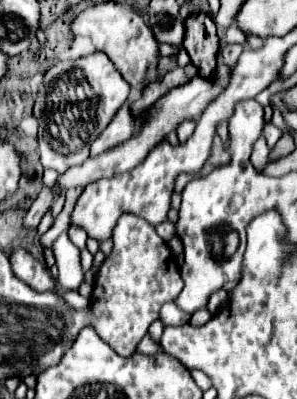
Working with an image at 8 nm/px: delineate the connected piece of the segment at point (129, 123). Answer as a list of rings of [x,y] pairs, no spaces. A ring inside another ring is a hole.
[[[130,101],[120,107],[120,111],[118,111],[118,113],[114,115],[114,119],[110,121],[110,125],[108,125],[108,127],[102,131],[102,135],[92,143],[92,147],[90,147],[90,155],[92,155],[92,157],[100,155],[102,151],[108,151],[110,147],[116,147],[118,143],[122,143],[122,141],[126,141],[128,137],[132,137],[134,131],[138,131],[144,115],[142,115],[140,119],[134,119],[134,117],[130,115],[128,105],[130,105]]]

